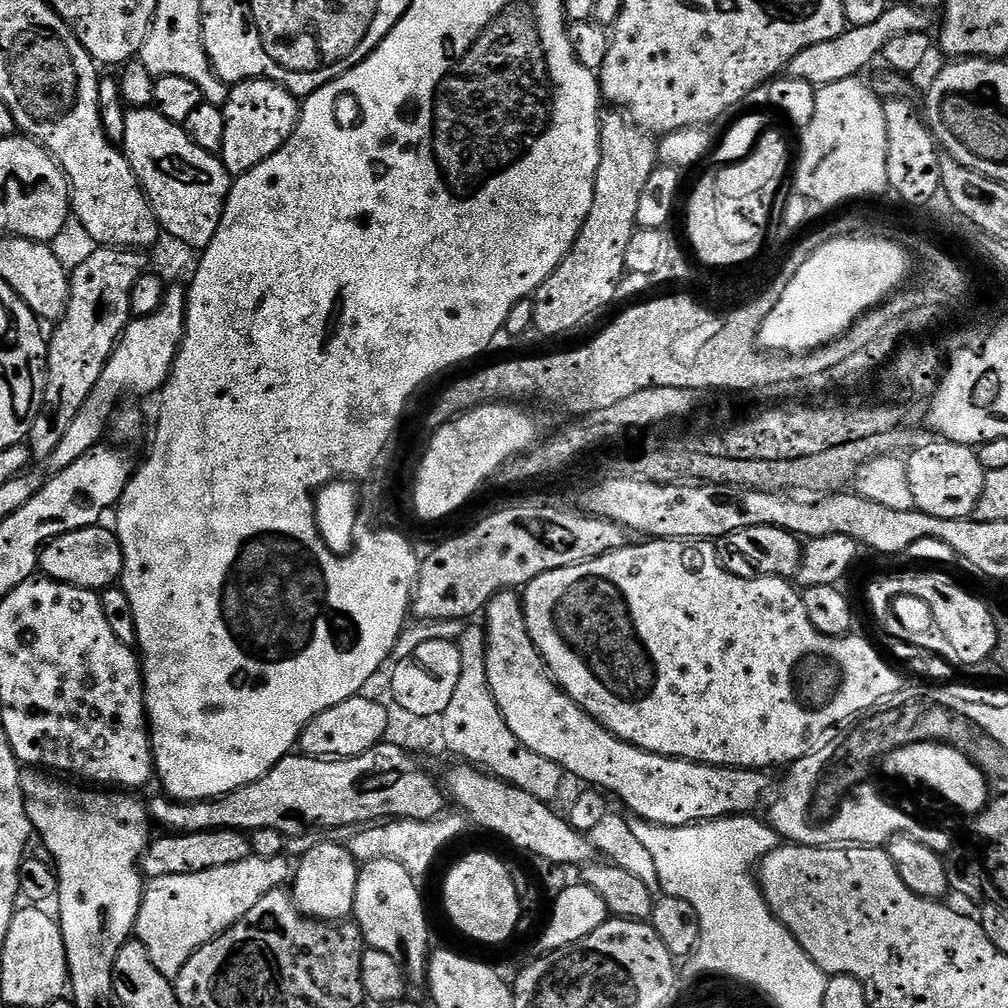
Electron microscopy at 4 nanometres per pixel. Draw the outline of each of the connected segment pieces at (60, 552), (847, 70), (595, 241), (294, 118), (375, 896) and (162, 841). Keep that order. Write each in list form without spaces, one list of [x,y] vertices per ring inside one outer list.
[[[102,527],[70,530],[53,538],[40,549],[39,571],[50,580],[79,588],[103,590],[113,587],[124,575],[124,555],[115,531]]]
[[[893,3],[876,22],[861,28],[849,27],[838,38],[830,38],[830,42],[818,42],[818,46],[810,46],[798,54],[788,63],[787,75],[794,78],[802,78],[814,85],[829,84],[830,82],[842,82],[842,78],[860,76],[863,68],[872,59],[879,57],[884,51],[886,42],[890,38],[898,38],[898,34],[914,34],[915,32],[928,32],[929,13],[916,7],[915,3]]]
[[[608,111],[600,117],[600,157],[598,174],[594,178],[594,202],[590,206],[590,214],[564,261],[534,293],[534,328],[544,336],[560,336],[563,332],[574,331],[583,320],[602,311],[615,298],[616,291],[620,288],[620,279],[626,276],[626,250],[630,246],[630,238],[638,231],[638,201],[642,198],[646,181],[658,166],[657,141],[643,128],[637,128],[623,111]]]
[[[263,79],[231,85],[228,101],[222,107],[226,118],[226,138],[218,155],[228,175],[235,178],[254,170],[254,166],[273,156],[291,138],[296,123],[300,121],[302,104],[288,88]]]
[[[388,858],[365,862],[359,869],[353,917],[363,932],[365,945],[390,954],[411,979],[423,979],[427,975],[432,946],[428,918],[417,879],[404,865]]]
[[[223,828],[160,835],[164,836],[158,837],[157,840],[155,837],[140,858],[140,867],[148,880],[166,878],[174,874],[198,874],[214,870],[218,866],[234,866],[234,862],[253,859],[252,842],[246,832]]]

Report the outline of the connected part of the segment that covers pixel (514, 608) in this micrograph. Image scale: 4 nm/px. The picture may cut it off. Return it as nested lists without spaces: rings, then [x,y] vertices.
[[[515,591],[498,593],[488,603],[482,616],[488,619],[482,624],[485,632],[486,677],[506,726],[518,738],[518,742],[522,742],[522,746],[534,750],[534,754],[542,758],[550,758],[550,762],[557,764],[569,777],[577,776],[588,783],[585,785],[595,786],[613,797],[616,795],[629,808],[627,811],[631,815],[658,826],[677,828],[702,820],[720,820],[724,816],[743,816],[757,811],[755,808],[760,804],[760,795],[768,788],[768,780],[764,777],[767,775],[763,771],[755,768],[718,768],[715,764],[697,764],[695,760],[659,756],[619,740],[591,714],[582,711],[552,679],[548,665],[530,638],[524,617],[524,602]]]

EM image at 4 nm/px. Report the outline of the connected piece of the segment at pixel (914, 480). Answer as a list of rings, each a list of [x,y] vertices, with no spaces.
[[[936,438],[933,444],[925,442],[919,448],[911,449],[906,463],[917,512],[925,512],[934,518],[966,520],[971,517],[974,506],[978,506],[978,497],[982,495],[985,474],[975,447]]]

